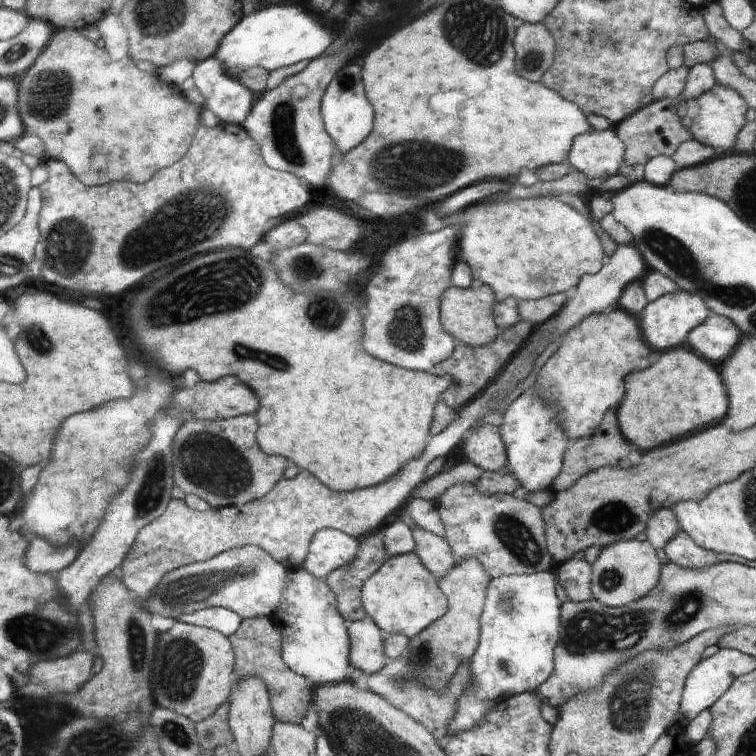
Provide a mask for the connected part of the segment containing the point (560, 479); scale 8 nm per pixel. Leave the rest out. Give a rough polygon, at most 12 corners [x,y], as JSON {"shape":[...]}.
{"shape":[[616,412],[592,436],[571,440],[554,492],[600,466],[630,468]]}

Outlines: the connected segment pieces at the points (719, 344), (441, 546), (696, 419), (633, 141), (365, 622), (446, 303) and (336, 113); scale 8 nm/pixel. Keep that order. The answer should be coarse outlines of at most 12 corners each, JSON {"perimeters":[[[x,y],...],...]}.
{"perimeters":[[[712,314],[691,331],[688,346],[718,364],[740,332]],[[412,528],[414,552],[436,578],[452,571],[455,555],[444,537]],[[686,350],[628,376],[620,428],[652,450],[720,422],[720,374]],[[680,97],[652,101],[614,126],[625,165],[672,156],[692,139]],[[368,616],[347,628],[351,663],[365,675],[389,661],[384,632]],[[447,288],[444,328],[468,346],[492,344],[494,292]],[[342,65],[323,96],[324,120],[343,155],[373,128],[362,68]]]}

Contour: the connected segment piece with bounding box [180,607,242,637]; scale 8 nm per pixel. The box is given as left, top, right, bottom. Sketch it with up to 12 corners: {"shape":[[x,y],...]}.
{"shape":[[224,607],[188,612],[180,621],[229,637],[242,618]]}

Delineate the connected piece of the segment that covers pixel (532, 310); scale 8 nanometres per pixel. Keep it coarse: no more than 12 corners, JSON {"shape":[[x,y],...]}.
{"shape":[[563,293],[518,304],[520,321],[542,326],[565,303]]}

